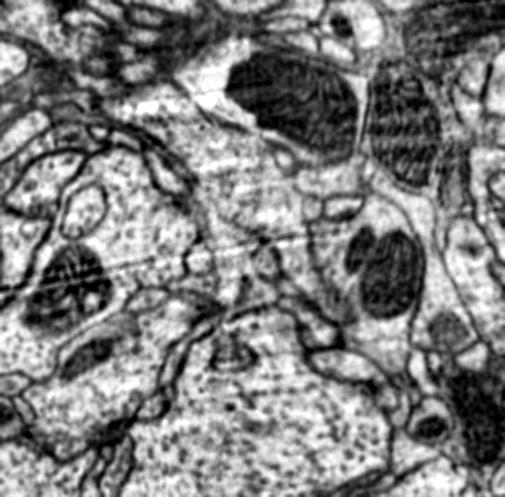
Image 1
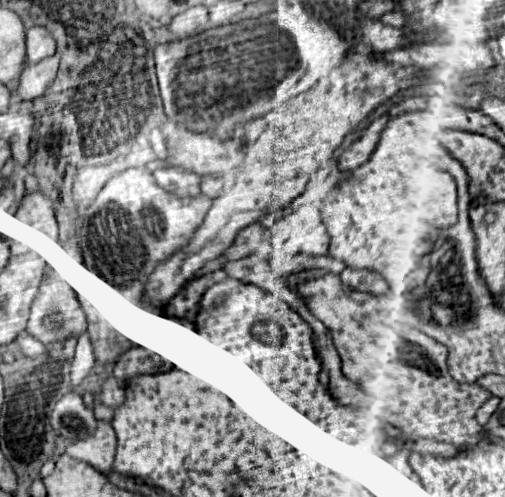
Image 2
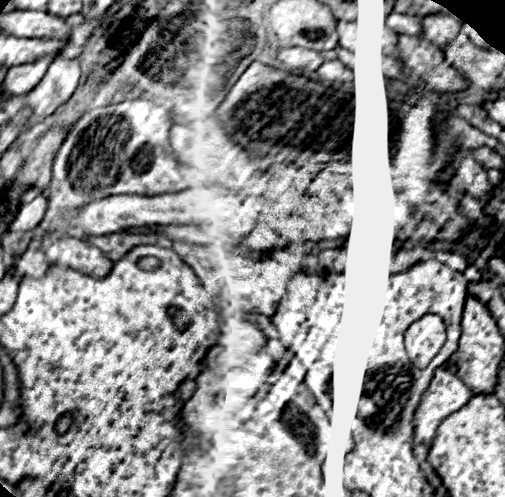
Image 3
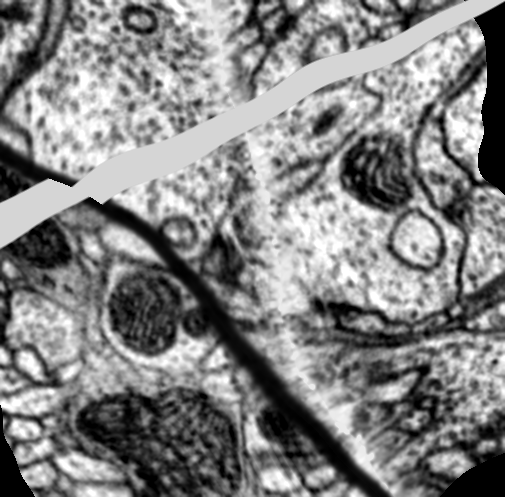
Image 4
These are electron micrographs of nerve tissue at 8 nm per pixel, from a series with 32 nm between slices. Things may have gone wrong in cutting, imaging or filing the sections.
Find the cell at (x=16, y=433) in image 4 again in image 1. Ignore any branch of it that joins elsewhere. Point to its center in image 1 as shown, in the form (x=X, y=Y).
(x=503, y=185)

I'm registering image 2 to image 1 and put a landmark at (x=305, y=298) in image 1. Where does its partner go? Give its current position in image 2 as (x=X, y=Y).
(x=201, y=270)

